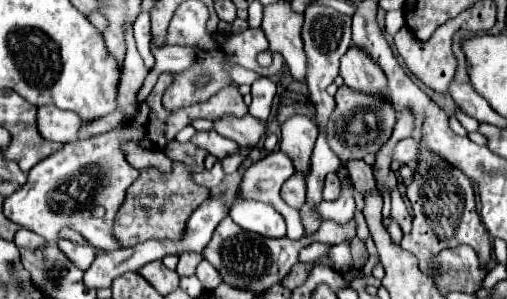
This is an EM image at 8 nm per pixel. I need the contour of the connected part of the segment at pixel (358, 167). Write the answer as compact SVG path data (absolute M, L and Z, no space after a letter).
M349 161L349 173L351 173L353 187L361 195L365 195L365 191L377 191L373 169L365 161Z

